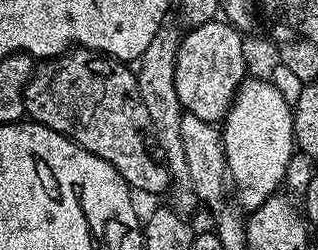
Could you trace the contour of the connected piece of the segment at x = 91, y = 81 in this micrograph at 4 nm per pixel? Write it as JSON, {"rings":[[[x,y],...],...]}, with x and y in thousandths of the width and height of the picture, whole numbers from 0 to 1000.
{"rings":[[[226,192],[107,264],[72,368],[72,428],[107,496],[154,508],[330,636],[415,760],[525,772],[541,736],[535,688],[509,640],[491,628],[487,644],[462,600],[469,448],[434,372],[428,296],[399,276],[409,272],[358,228],[292,196]]]}

